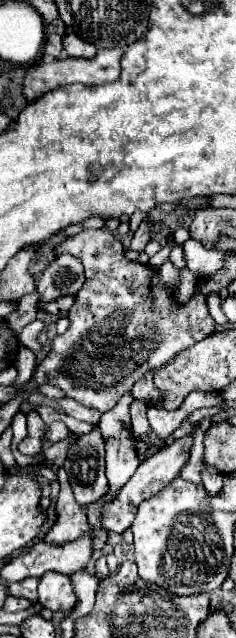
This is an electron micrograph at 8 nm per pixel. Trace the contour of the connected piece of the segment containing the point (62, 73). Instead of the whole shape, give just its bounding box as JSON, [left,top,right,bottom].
[22,48,122,100]

